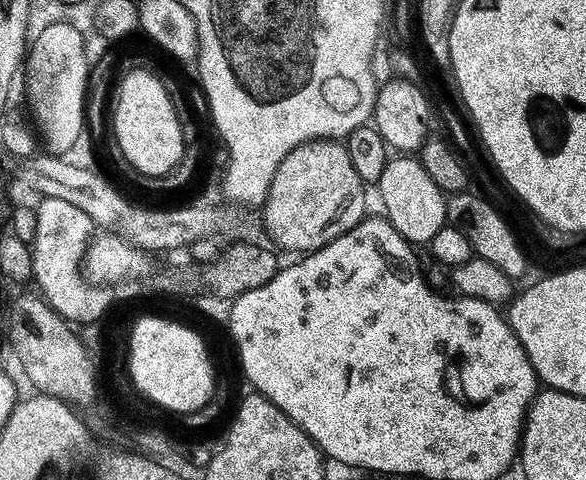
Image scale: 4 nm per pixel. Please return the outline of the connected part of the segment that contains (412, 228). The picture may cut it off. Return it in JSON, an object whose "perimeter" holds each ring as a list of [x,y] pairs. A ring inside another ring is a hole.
{"perimeter":[[[392,157],[389,158],[386,169],[382,169],[382,177],[378,184],[380,199],[384,202],[383,214],[394,225],[398,234],[407,239],[413,245],[428,245],[436,233],[446,226],[446,195],[431,180],[430,174],[420,164],[416,157]]]}

